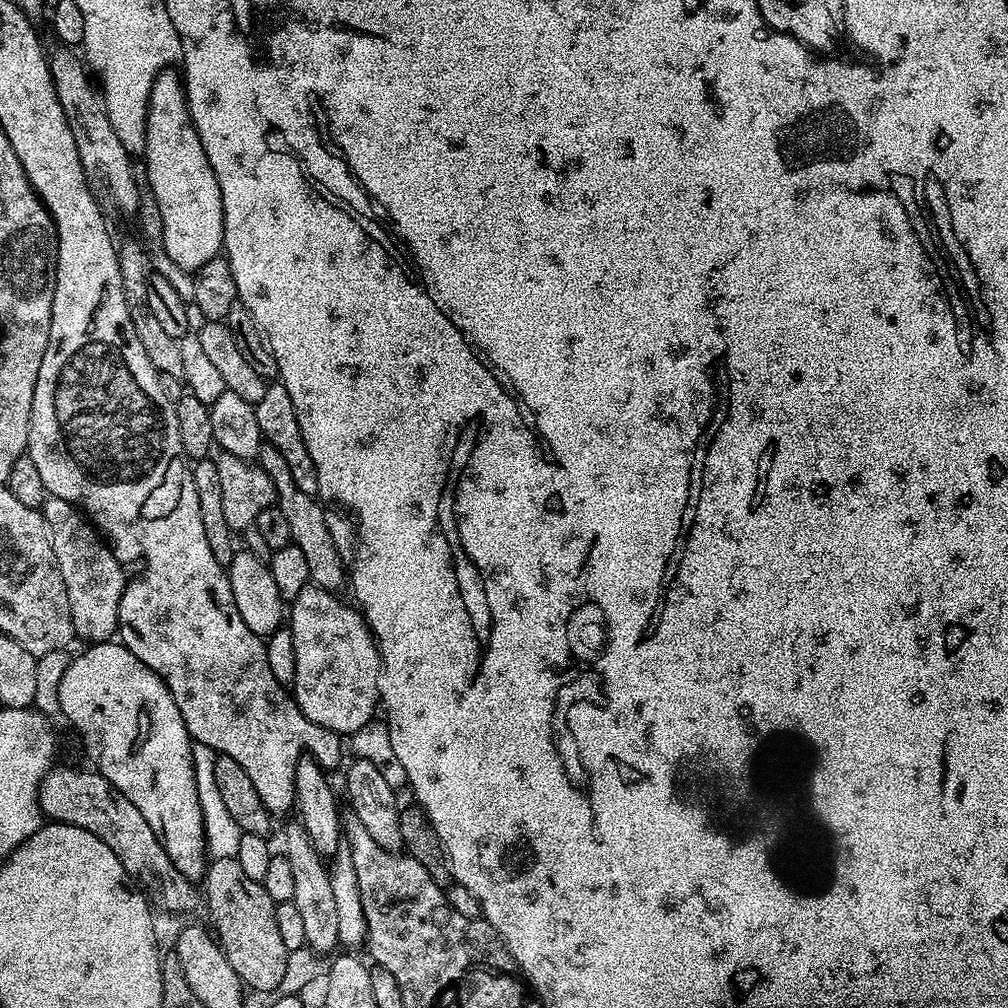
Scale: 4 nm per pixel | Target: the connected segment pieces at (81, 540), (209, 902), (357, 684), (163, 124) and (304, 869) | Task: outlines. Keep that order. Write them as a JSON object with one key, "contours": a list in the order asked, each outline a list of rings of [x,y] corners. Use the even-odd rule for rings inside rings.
{"contours":[[[[49,496],[42,505],[44,517],[52,531],[54,558],[66,582],[66,598],[70,598],[72,631],[84,642],[108,642],[117,635],[118,606],[126,583],[125,565],[119,564],[101,533],[86,519],[76,505],[57,496]]],[[[218,858],[205,867],[202,896],[206,901],[206,912],[208,908],[212,915],[211,927],[220,942],[220,949],[226,954],[245,989],[275,993],[286,974],[288,951],[282,938],[278,938],[276,903],[270,894],[266,894],[263,883],[246,878],[236,858]]],[[[307,586],[290,601],[296,667],[294,699],[310,722],[351,734],[373,723],[372,715],[378,712],[380,649],[363,615],[351,603],[343,604],[340,598],[324,588]]],[[[176,70],[160,72],[151,90],[148,104],[148,122],[146,146],[142,161],[148,168],[147,191],[157,203],[156,215],[162,222],[162,234],[159,243],[164,253],[176,265],[187,272],[196,273],[210,258],[221,255],[224,246],[224,215],[222,214],[222,190],[218,190],[218,178],[210,170],[210,158],[202,150],[202,142],[192,125],[192,115],[188,109],[188,95],[184,93],[184,81]]],[[[292,822],[284,828],[284,848],[282,854],[290,862],[294,877],[294,898],[290,901],[298,906],[302,923],[306,930],[306,945],[313,953],[320,954],[323,948],[328,948],[339,941],[338,906],[334,902],[332,875],[325,859],[314,850],[314,842],[306,834],[306,830],[298,823]]]]}

